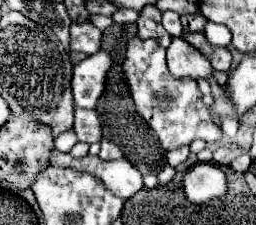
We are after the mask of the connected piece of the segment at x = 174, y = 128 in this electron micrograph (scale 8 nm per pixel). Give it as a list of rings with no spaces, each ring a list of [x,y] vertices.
[[[137,36],[129,40],[121,68],[139,116],[157,134],[157,140],[165,150],[175,150],[197,138],[203,138],[205,142],[219,140],[219,126],[213,122],[201,100],[197,80],[173,78],[167,70],[165,48],[157,40],[141,40]]]

